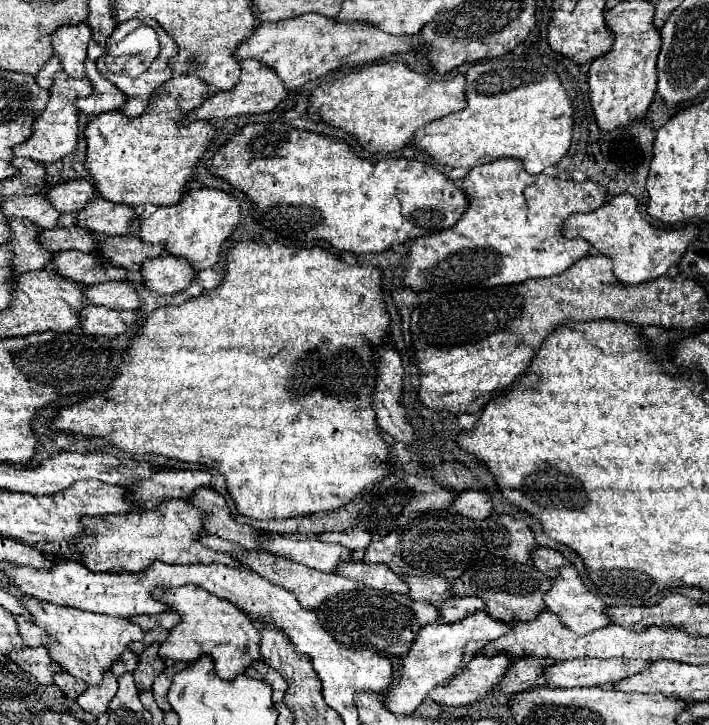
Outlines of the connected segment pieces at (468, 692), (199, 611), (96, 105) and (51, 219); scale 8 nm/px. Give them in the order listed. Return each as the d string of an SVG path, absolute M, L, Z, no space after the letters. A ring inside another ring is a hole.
M477 654L475 660L465 666L461 676L455 676L453 682L443 688L435 688L429 698L443 706L477 704L493 692L493 688L503 680L509 666L509 656L497 654L489 658L485 654Z
M185 584L179 588L157 588L153 598L167 604L169 610L181 616L179 624L169 632L167 640L159 648L159 656L167 666L175 662L193 662L203 654L209 654L215 662L215 670L223 680L243 674L253 660L261 658L259 652L259 630L245 612L233 608L229 600L223 600L203 588Z
M87 60L85 66L87 66L87 78L93 84L93 94L87 98L79 98L75 102L75 106L83 114L93 114L93 116L103 114L103 112L111 112L111 110L119 110L127 102L127 96L123 96L123 92L115 84L111 84L109 80L105 80L99 74L93 60Z
M45 194L7 198L3 202L3 212L7 218L27 218L41 228L55 228L59 220L59 210L47 200Z

